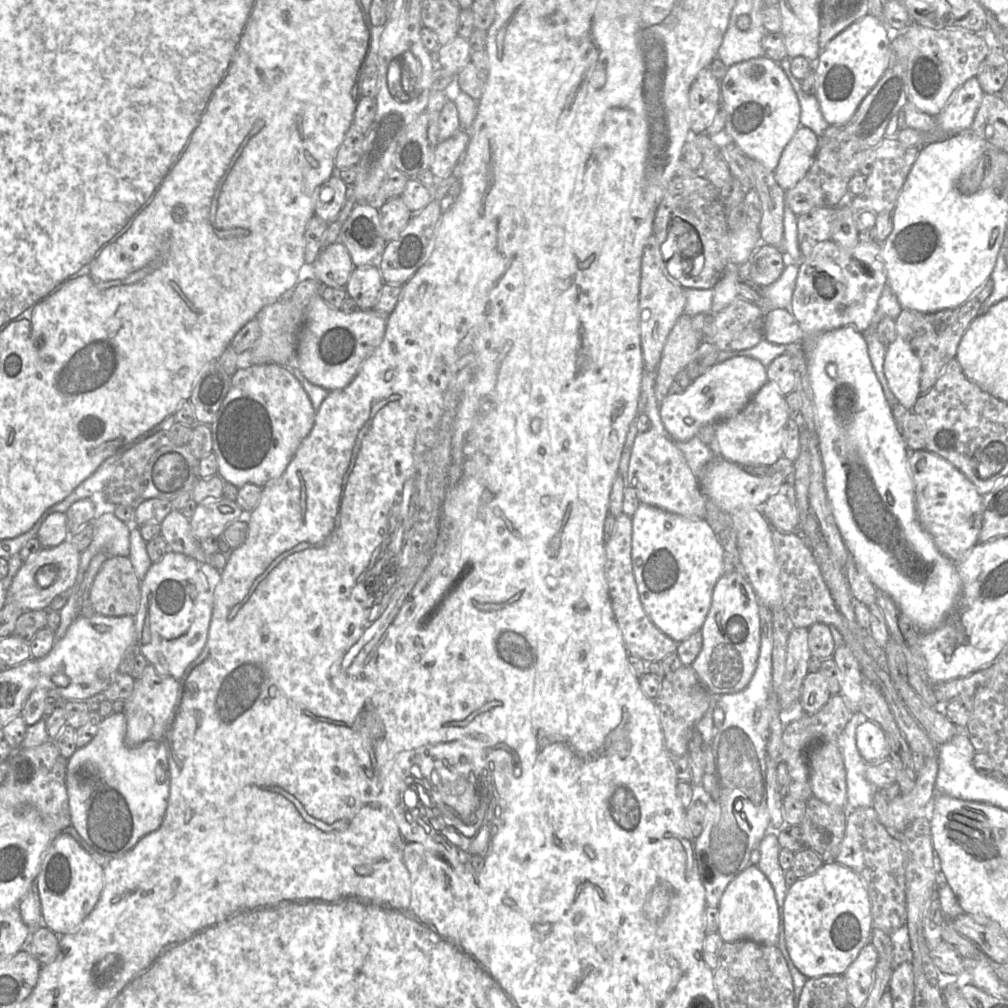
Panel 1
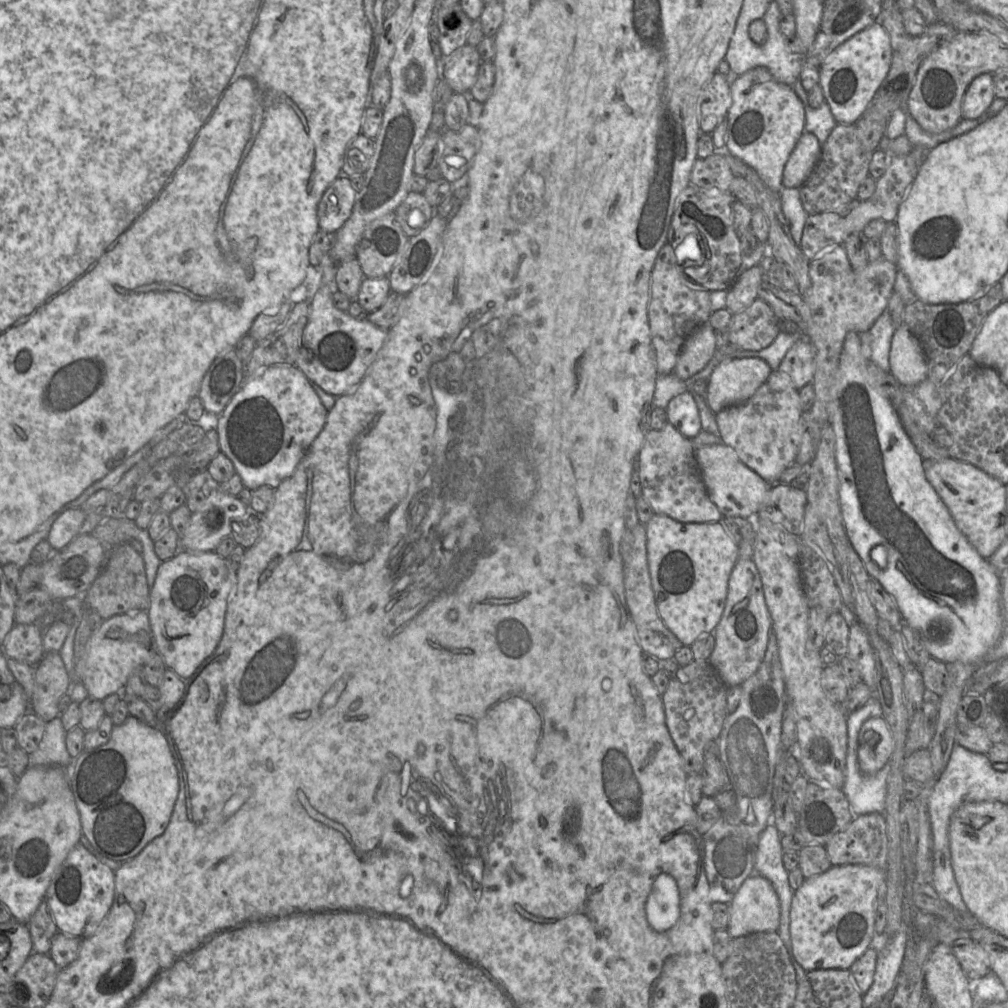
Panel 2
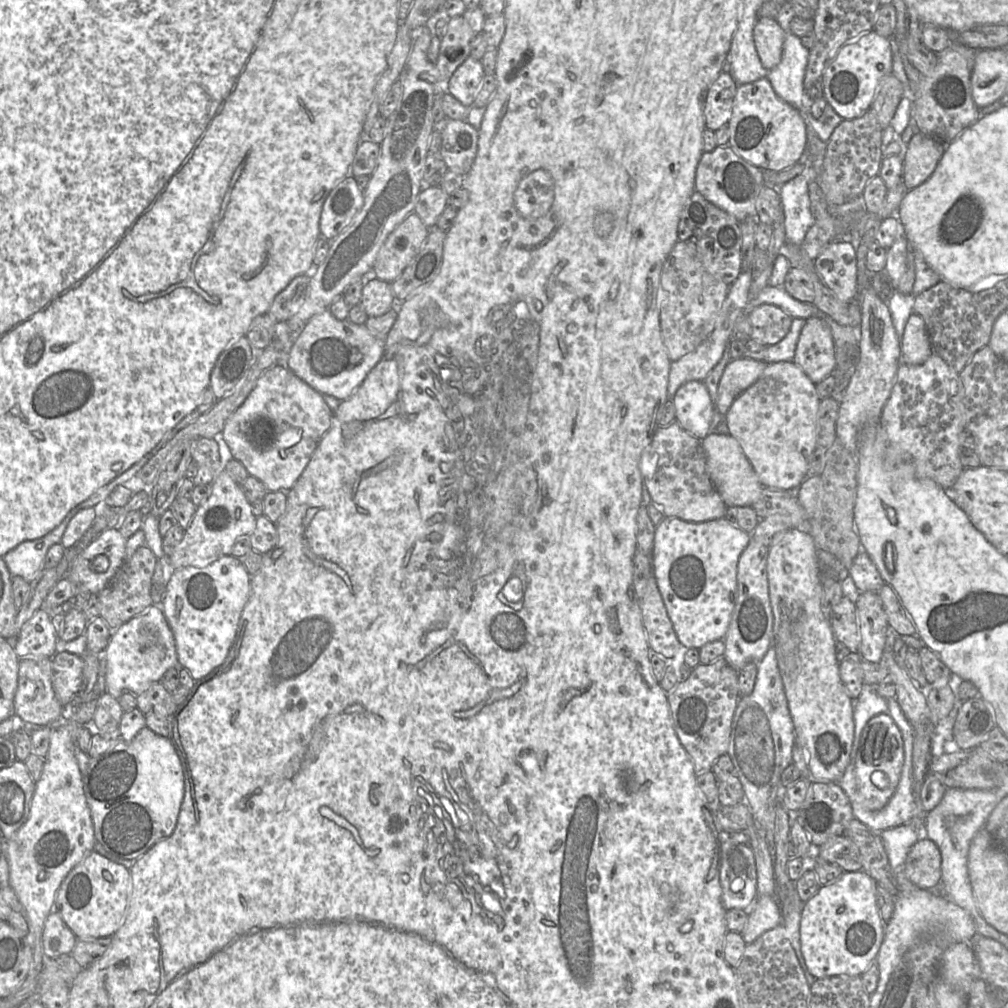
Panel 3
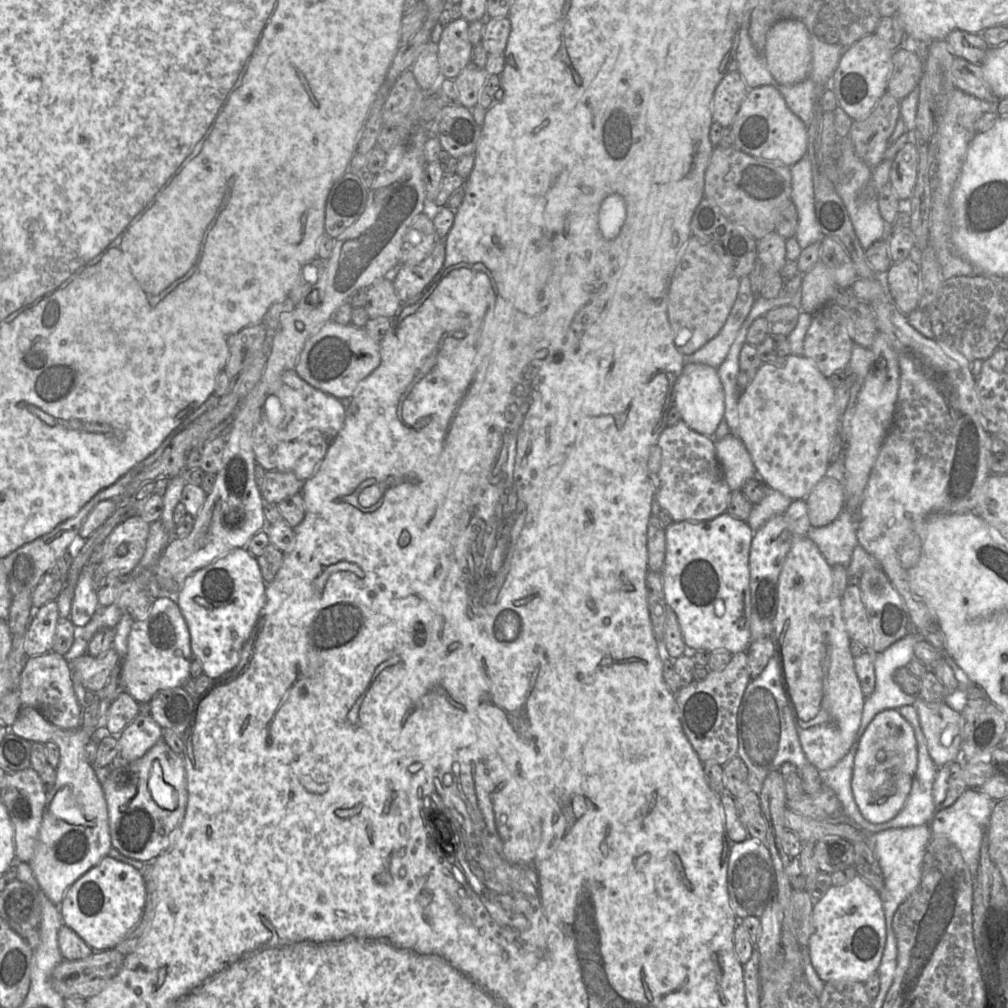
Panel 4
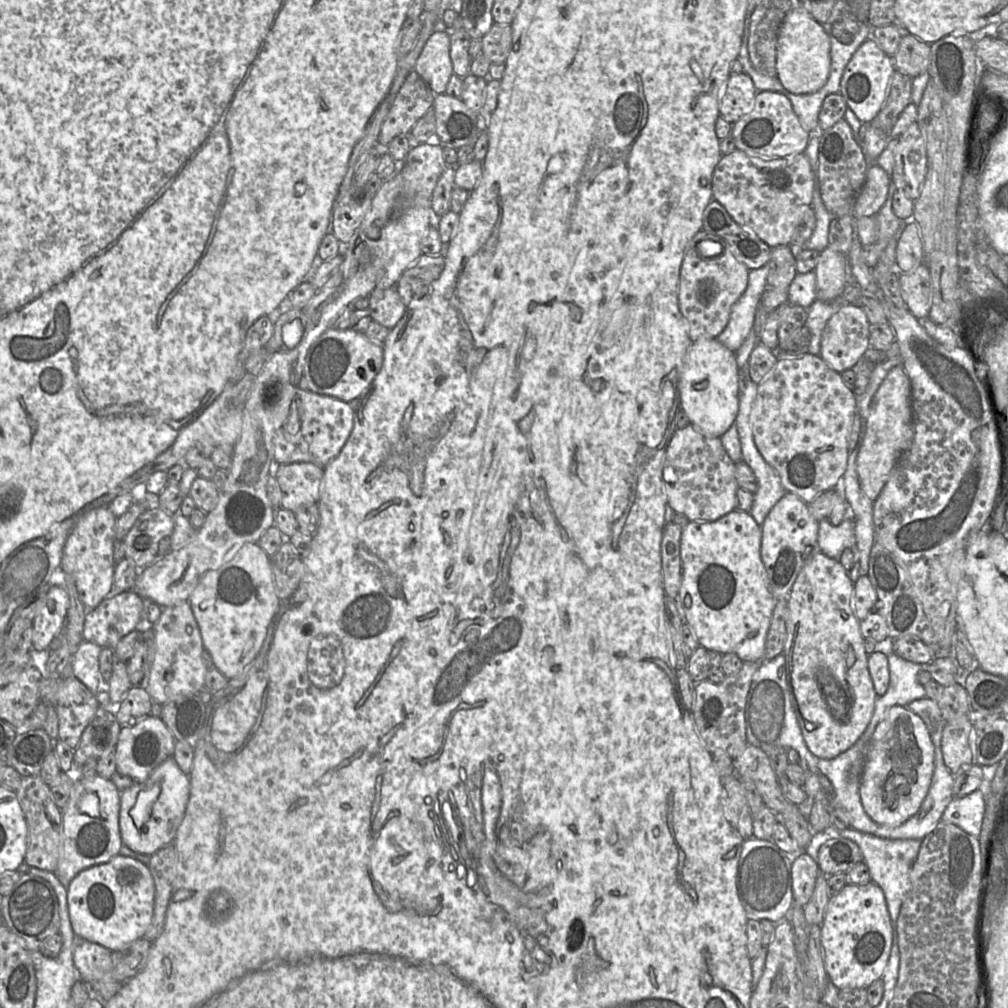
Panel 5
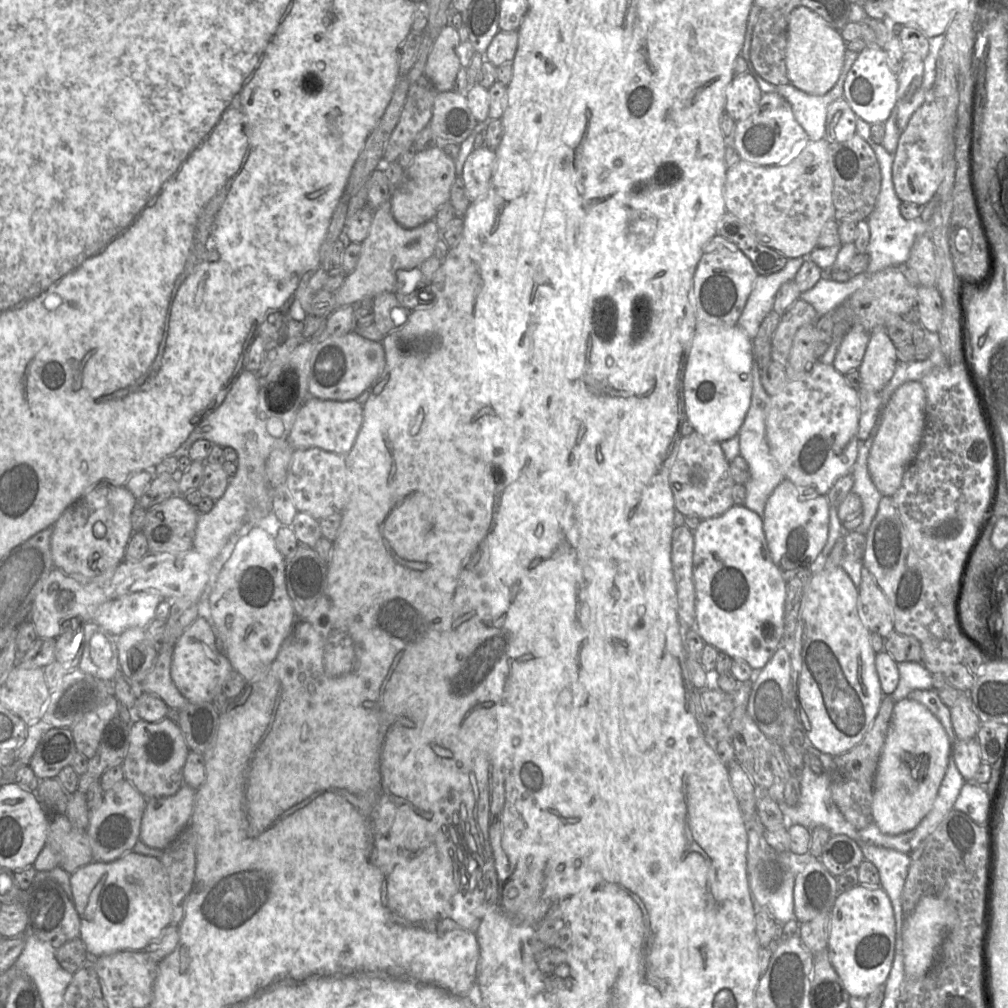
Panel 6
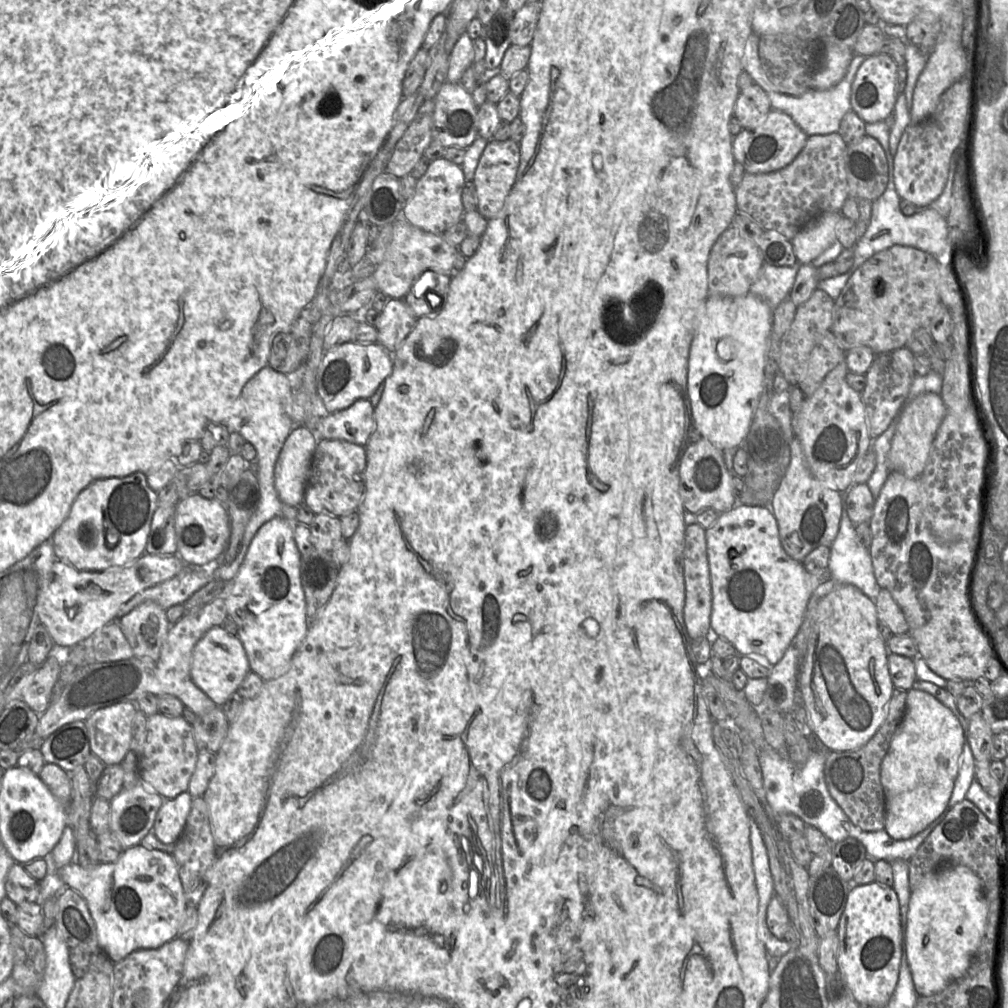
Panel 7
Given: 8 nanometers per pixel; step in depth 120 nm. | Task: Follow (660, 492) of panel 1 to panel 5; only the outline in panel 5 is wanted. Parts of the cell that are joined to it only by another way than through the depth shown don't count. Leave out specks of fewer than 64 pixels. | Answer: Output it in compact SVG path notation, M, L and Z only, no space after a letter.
M691 424L674 430L666 448L661 475L667 505L689 521L714 521L735 509L739 487L735 477L735 463L726 453L720 438L708 436Z

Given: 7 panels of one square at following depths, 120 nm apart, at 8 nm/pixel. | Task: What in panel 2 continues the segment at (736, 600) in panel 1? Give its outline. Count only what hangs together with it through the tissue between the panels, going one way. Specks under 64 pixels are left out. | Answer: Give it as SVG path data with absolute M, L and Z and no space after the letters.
M739 559L729 577L724 611L713 631L715 647L707 660L727 687L742 684L756 672L764 658L771 630L772 621L758 569L752 559Z

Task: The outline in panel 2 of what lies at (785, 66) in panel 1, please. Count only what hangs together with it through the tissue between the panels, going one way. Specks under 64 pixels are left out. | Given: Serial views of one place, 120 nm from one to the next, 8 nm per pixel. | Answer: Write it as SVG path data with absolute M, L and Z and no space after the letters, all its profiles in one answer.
M800 79L792 86L805 108L805 131L813 133L823 145L837 122L826 100L818 107L809 105L807 91L804 90Z

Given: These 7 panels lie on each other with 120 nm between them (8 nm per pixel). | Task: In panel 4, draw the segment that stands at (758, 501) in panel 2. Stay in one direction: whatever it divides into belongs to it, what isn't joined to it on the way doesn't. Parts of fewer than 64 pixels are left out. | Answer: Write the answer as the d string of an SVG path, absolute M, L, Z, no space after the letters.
M731 433L715 441L715 451L731 491L741 491L745 482L757 477L752 459L743 442Z

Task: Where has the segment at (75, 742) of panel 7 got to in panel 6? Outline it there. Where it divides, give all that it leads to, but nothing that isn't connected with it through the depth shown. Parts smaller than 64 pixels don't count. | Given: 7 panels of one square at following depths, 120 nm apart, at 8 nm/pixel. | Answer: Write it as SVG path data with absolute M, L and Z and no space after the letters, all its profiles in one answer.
M57 727L48 730L33 753L29 765L39 778L56 777L78 752L71 728Z

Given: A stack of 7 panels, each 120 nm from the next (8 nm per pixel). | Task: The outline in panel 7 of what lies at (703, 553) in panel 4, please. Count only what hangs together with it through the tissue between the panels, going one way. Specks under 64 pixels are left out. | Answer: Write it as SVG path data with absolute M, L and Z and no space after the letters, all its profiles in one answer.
M741 503L721 513L713 526L706 529L707 555L712 589L711 634L729 641L740 656L775 665L806 620L813 591L827 580L809 574L802 562L792 559L783 549L779 528L769 506Z

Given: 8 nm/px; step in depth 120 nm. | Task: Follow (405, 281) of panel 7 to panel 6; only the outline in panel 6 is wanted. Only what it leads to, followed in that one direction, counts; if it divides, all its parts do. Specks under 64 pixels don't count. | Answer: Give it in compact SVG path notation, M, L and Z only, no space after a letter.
M391 201L383 203L374 211L371 228L361 243L361 253L355 269L347 275L342 286L335 292L337 306L352 306L366 298L395 293L400 274L414 269L433 256L435 245L440 238L440 229L434 219L416 228L404 228L393 217Z

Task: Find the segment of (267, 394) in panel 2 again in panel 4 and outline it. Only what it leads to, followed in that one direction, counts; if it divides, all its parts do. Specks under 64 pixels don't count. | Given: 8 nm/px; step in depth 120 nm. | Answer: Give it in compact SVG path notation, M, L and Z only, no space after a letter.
M296 370L285 371L279 381L279 389L268 396L262 405L260 420L253 431L253 449L257 463L267 471L294 473L300 480L306 481L313 476L325 458L330 445L345 424L346 408L334 396L316 389L303 380Z

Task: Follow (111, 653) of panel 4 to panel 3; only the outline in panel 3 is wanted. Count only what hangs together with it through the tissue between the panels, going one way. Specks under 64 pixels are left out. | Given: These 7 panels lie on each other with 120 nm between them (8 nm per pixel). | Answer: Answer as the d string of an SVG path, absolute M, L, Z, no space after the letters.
M64 651L52 657L52 684L62 707L81 691L84 661L81 656Z

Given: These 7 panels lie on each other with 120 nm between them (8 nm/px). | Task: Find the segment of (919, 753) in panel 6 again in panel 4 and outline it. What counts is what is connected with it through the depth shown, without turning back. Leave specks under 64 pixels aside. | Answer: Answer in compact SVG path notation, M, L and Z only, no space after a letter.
M896 709L877 714L859 742L851 781L854 800L866 820L881 824L900 812L911 790L917 761L917 743L912 726Z

